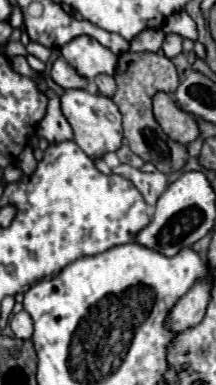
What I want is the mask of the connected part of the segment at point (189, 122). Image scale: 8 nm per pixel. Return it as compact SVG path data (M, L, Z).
M158 92L154 96L154 116L162 130L180 144L190 144L200 136L198 122L192 114L186 110L180 110L176 100L172 100L168 94Z

